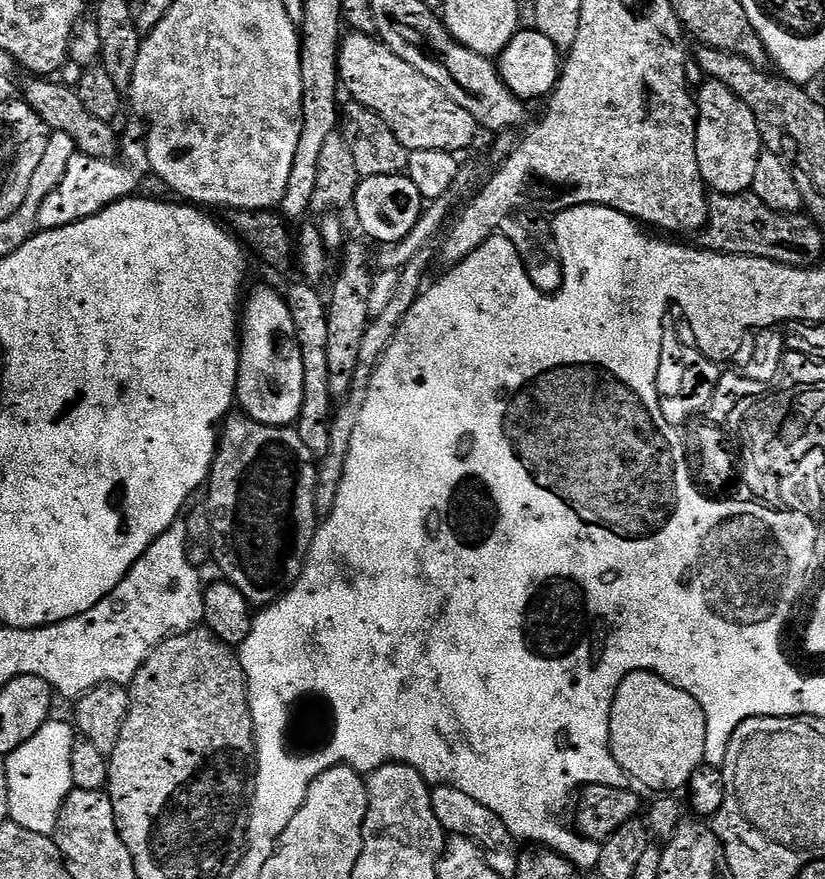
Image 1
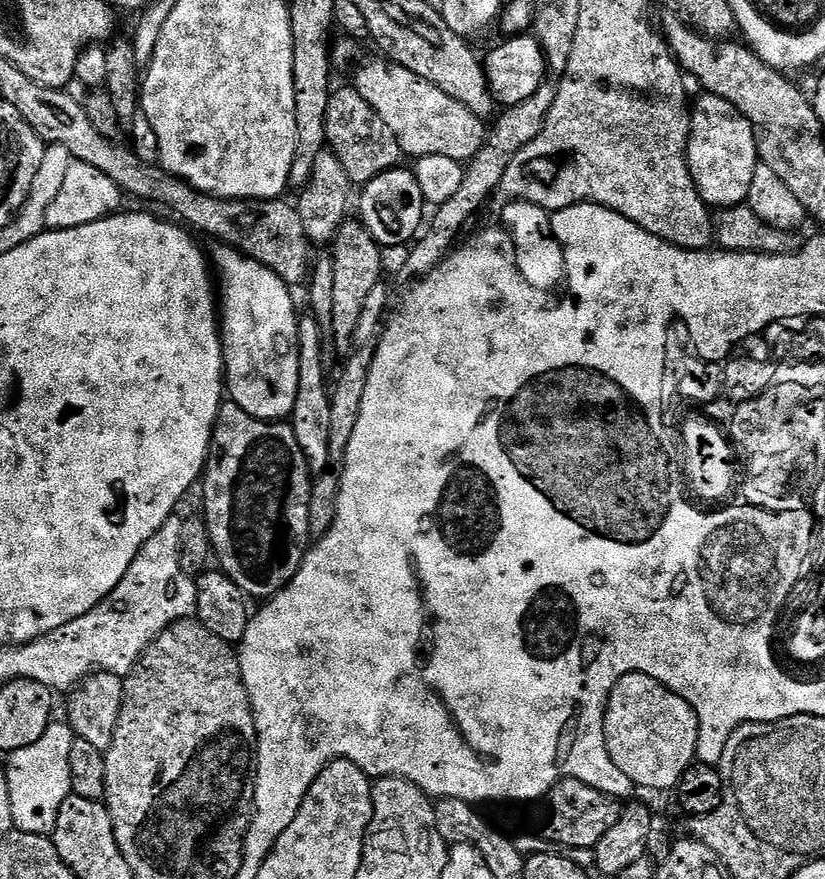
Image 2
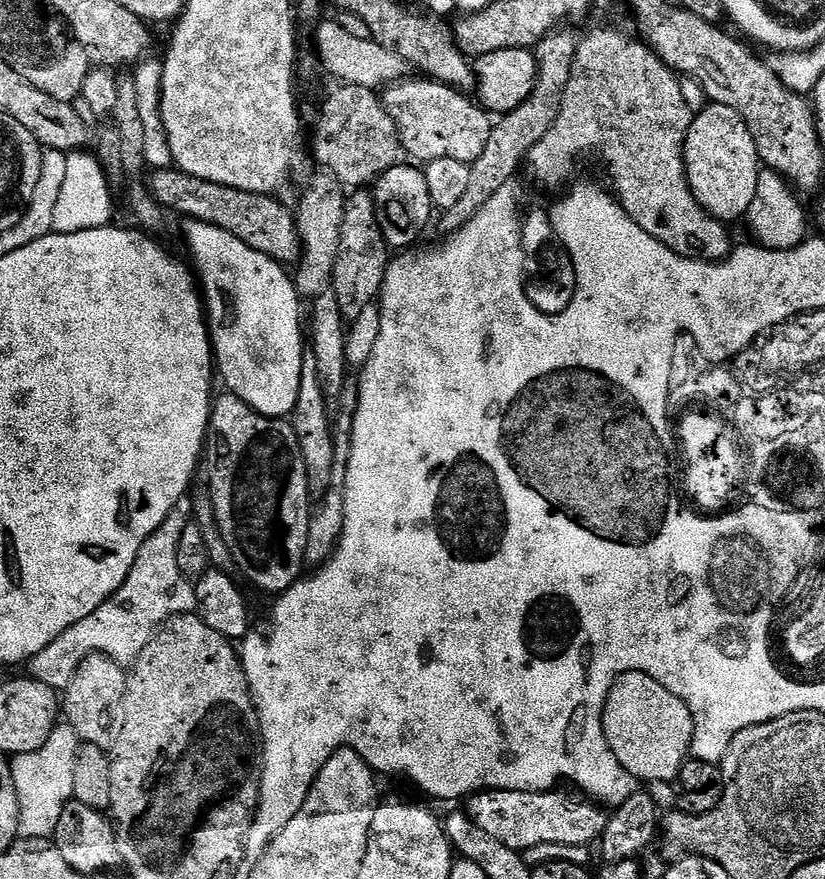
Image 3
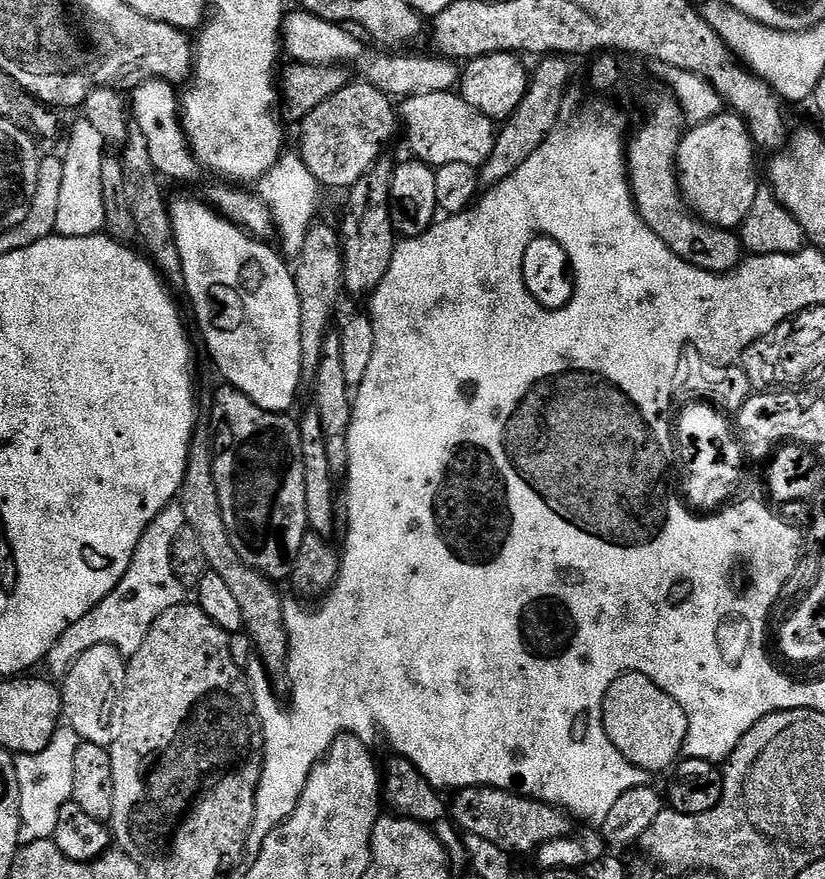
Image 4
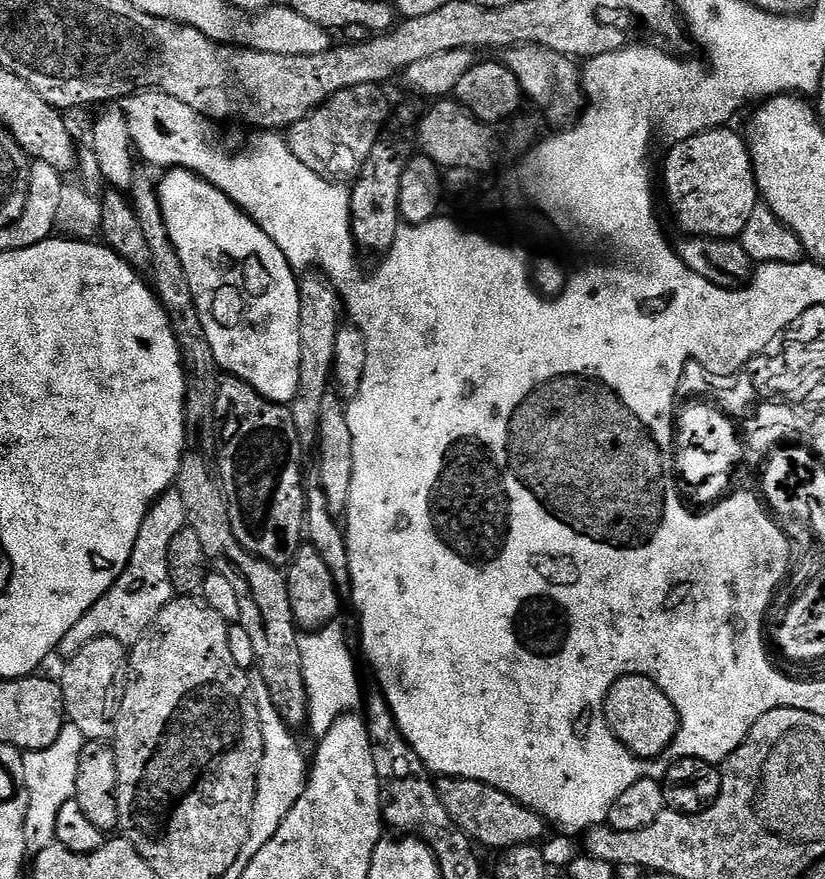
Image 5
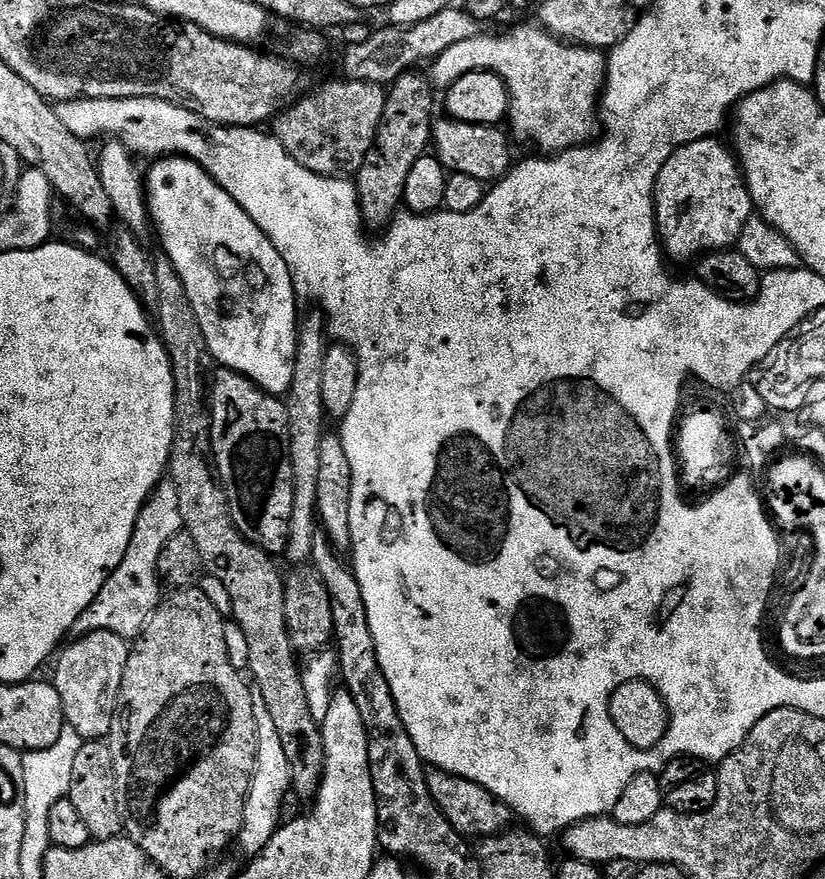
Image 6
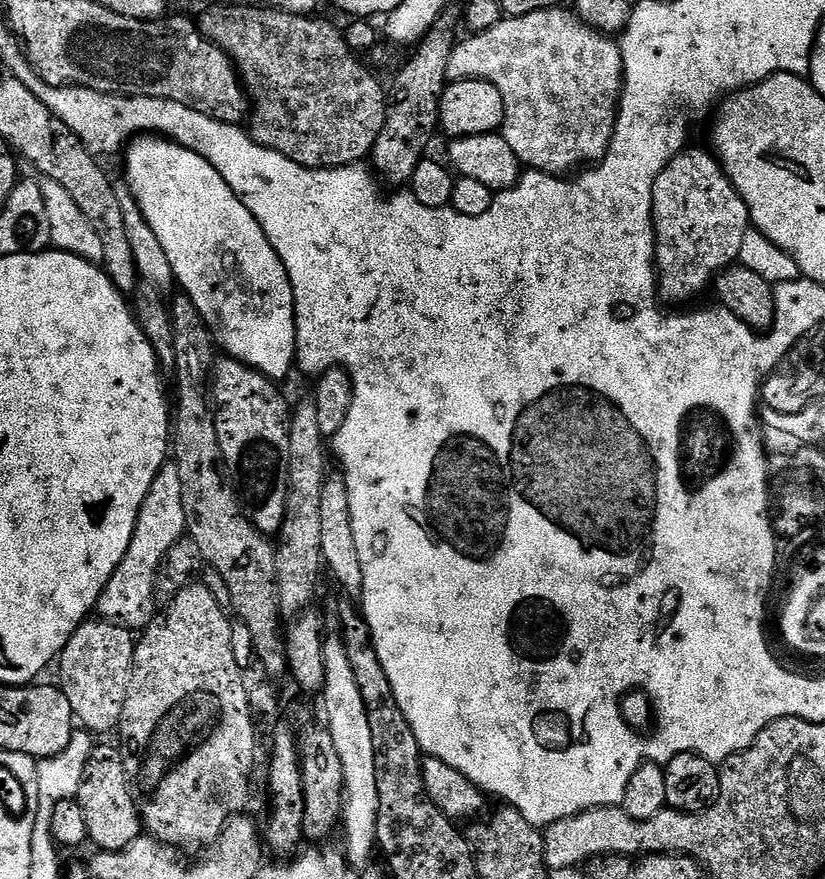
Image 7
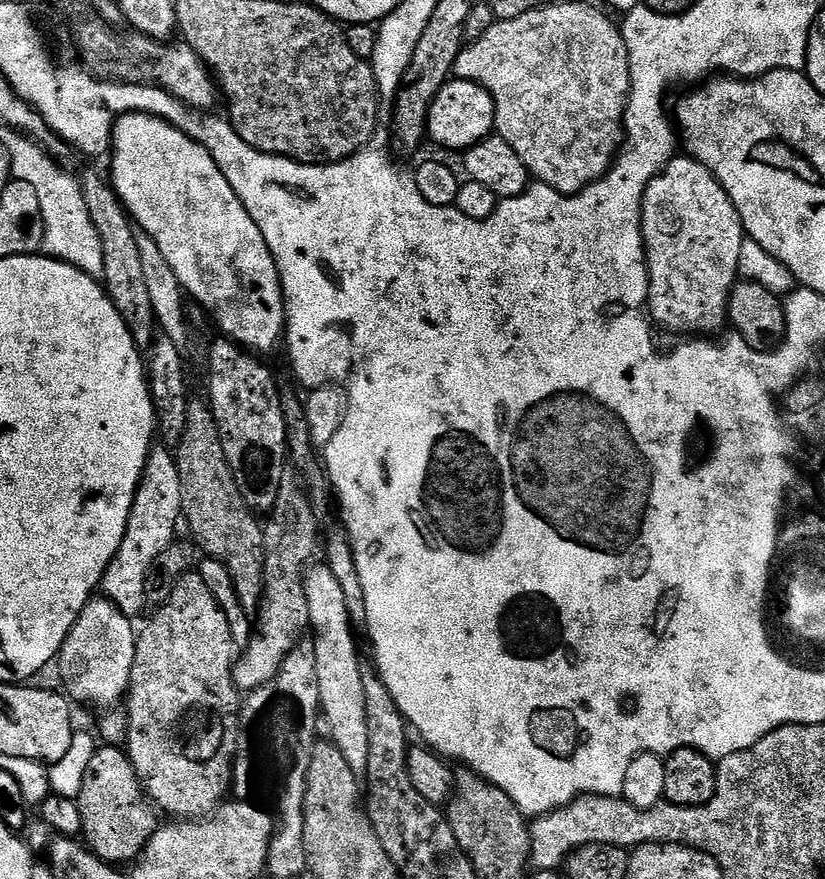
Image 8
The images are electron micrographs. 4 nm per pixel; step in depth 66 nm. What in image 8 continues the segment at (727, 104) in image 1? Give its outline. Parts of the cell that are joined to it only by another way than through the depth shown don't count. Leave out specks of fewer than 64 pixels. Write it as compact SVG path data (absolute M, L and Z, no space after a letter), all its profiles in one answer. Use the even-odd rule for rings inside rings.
M687 154L677 155L676 159L669 162L646 186L646 194L642 202L642 214L640 215L640 229L644 239L644 254L648 261L648 302L646 308L651 319L657 325L660 323L662 327L669 328L672 332L688 332L684 334L719 333L721 331L719 328L723 324L729 323L728 297L732 295L732 287L736 285L740 276L738 254L742 250L742 242L746 237L742 222L738 218L738 210L734 210L734 202L730 202L730 194L726 194L726 190L718 182L718 178L714 178L714 174L710 174L710 170L706 170L706 166L702 166L702 162L693 160Z

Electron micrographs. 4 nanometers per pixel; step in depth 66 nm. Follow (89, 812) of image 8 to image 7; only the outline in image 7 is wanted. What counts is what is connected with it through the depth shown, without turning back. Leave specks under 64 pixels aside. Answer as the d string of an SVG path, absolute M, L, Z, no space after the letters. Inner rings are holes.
M93 747L84 766L84 777L74 797L86 820L88 840L96 843L101 852L117 852L142 835L138 804L130 787L130 776L124 766L124 757L112 748Z

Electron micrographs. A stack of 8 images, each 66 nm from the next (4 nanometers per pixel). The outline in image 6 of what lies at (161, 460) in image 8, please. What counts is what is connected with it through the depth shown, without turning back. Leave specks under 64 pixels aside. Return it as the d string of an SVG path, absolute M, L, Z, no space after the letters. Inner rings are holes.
M165 478L156 485L156 489L142 506L122 562L112 571L102 590L98 590L98 598L94 598L94 602L90 602L90 606L86 606L86 610L78 618L74 629L77 637L91 632L113 632L125 638L139 637L148 625L149 618L162 603L158 560L162 558L166 542L170 542L170 538L174 538L174 534L182 531L183 527L182 506L178 506L176 483Z

